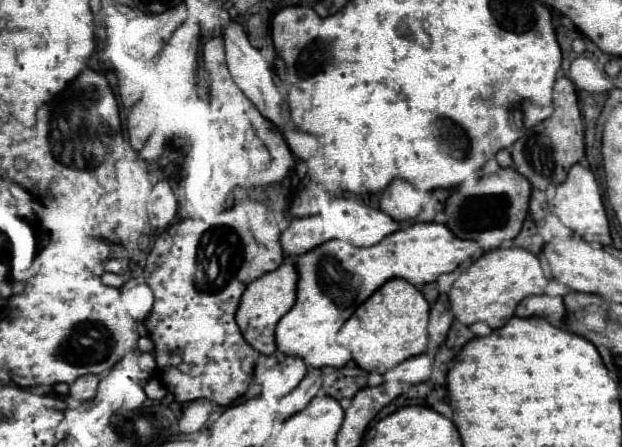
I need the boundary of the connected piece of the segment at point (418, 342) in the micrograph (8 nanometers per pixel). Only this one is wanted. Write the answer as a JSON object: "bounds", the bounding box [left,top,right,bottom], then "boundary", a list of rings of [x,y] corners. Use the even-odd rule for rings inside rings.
{"bounds":[339,279,429,373],"boundary":[[[391,279],[379,291],[375,291],[363,307],[359,305],[357,311],[345,321],[339,331],[339,343],[347,345],[353,351],[353,359],[365,371],[387,373],[391,367],[399,365],[401,361],[421,355],[429,347],[429,303],[411,283],[405,279]]]}

